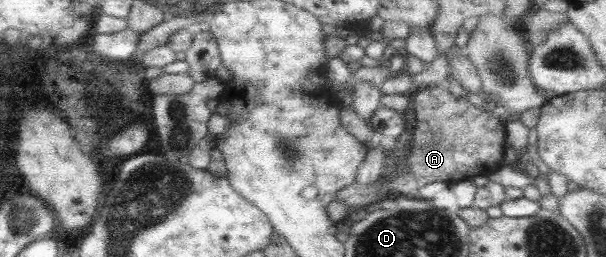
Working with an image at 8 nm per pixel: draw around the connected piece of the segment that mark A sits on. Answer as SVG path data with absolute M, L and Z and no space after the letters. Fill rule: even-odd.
M430 85L428 87L423 88L423 90L417 92L414 97L412 96L412 111L414 111L415 115L415 123L414 123L414 131L412 131L412 143L410 146L410 154L406 156L402 162L400 162L400 168L397 169L396 177L394 177L389 181L384 179L380 179L380 193L384 196L394 196L396 193L400 193L400 196L404 198L408 198L408 200L413 201L415 196L417 196L417 191L419 188L423 187L426 184L430 184L432 182L444 182L446 184L454 184L456 182L460 182L461 180L471 179L474 176L488 176L492 174L494 171L503 165L503 146L505 141L505 130L504 123L498 120L496 116L493 116L491 112L487 112L482 110L482 107L473 106L462 97L455 97L454 95L448 92L445 85L442 86L434 86Z

